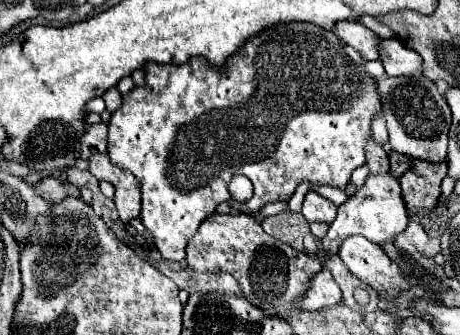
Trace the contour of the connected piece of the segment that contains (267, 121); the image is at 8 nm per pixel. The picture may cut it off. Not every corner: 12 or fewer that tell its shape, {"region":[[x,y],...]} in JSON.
{"region":[[285,23],[147,63],[109,121],[165,259],[365,165],[375,77]]}

